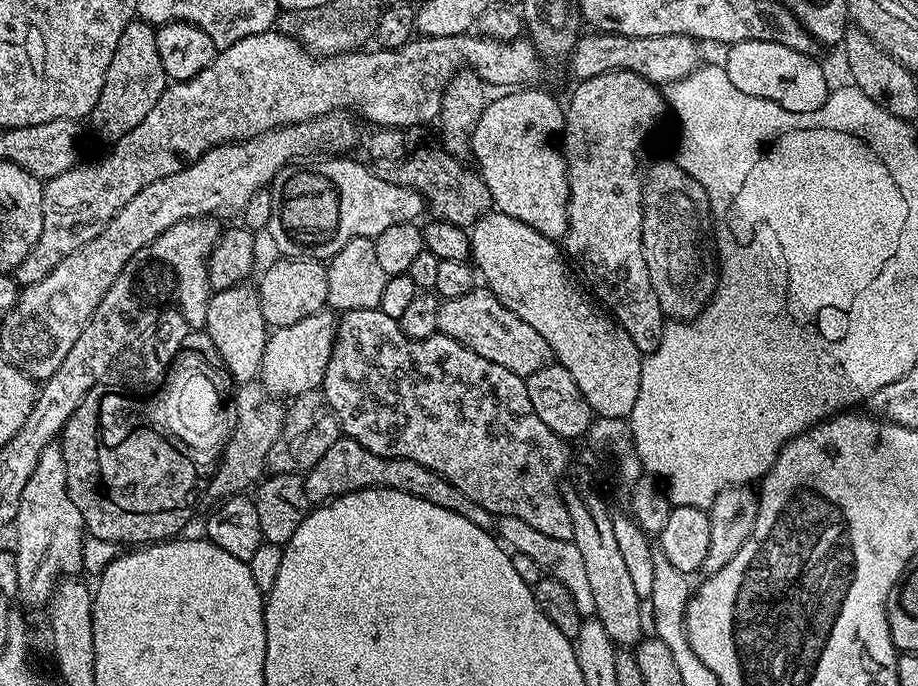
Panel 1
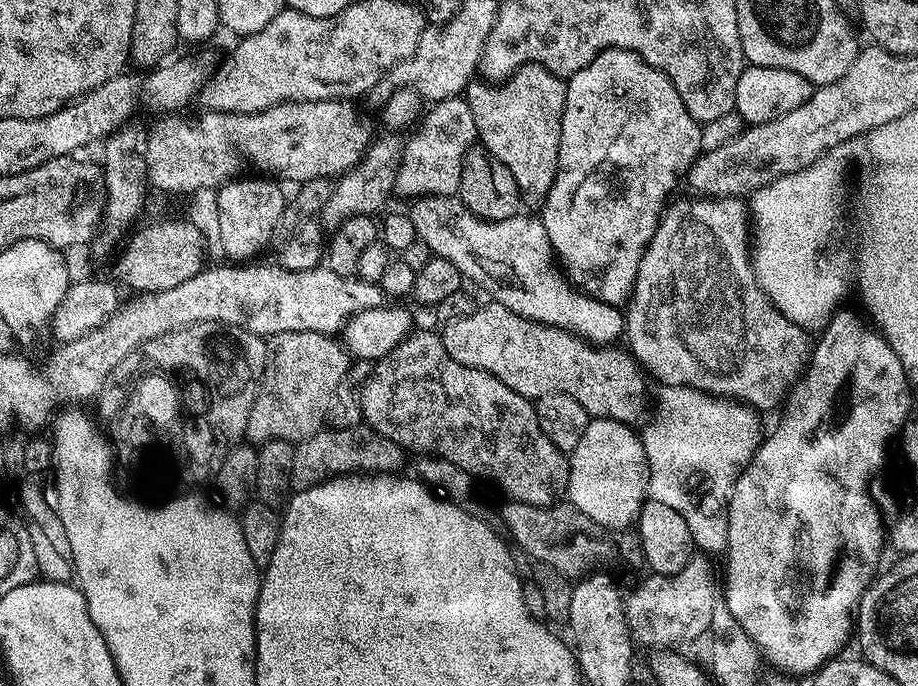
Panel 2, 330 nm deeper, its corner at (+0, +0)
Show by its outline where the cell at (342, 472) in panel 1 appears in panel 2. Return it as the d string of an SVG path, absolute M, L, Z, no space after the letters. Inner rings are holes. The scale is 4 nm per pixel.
M361 422L352 428L325 426L310 438L295 445L296 453L292 463L291 487L296 492L318 486L323 480L349 474L396 474L404 464L405 449L399 448L390 438L375 432Z

